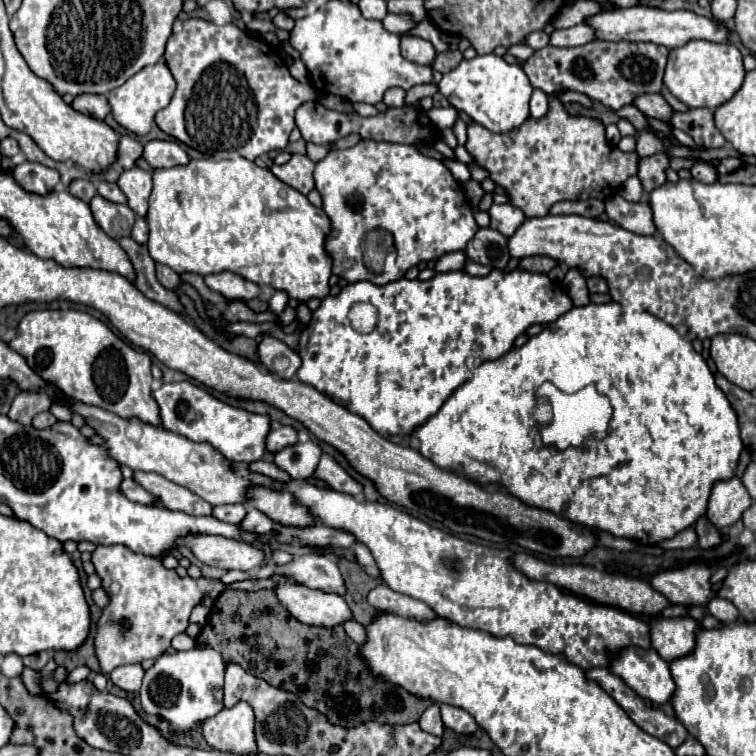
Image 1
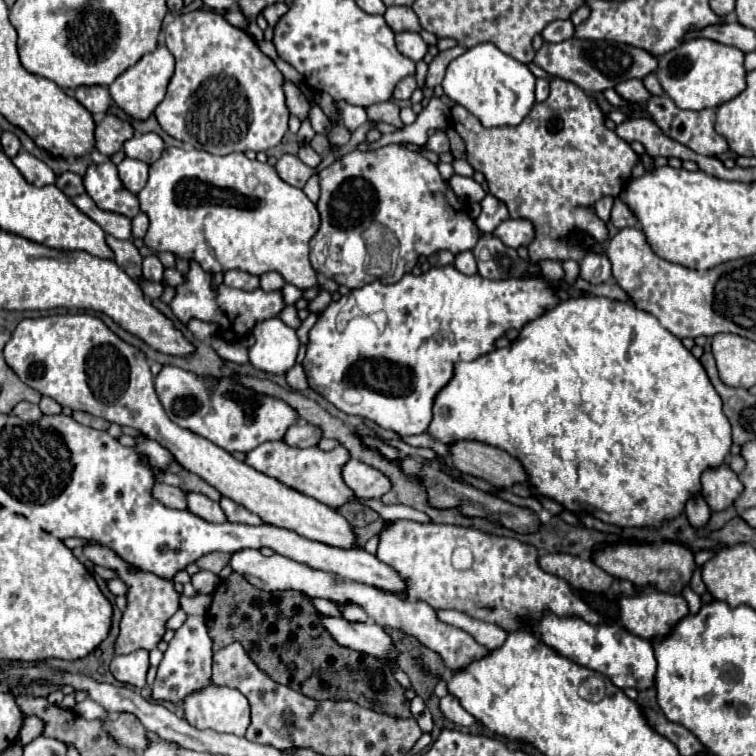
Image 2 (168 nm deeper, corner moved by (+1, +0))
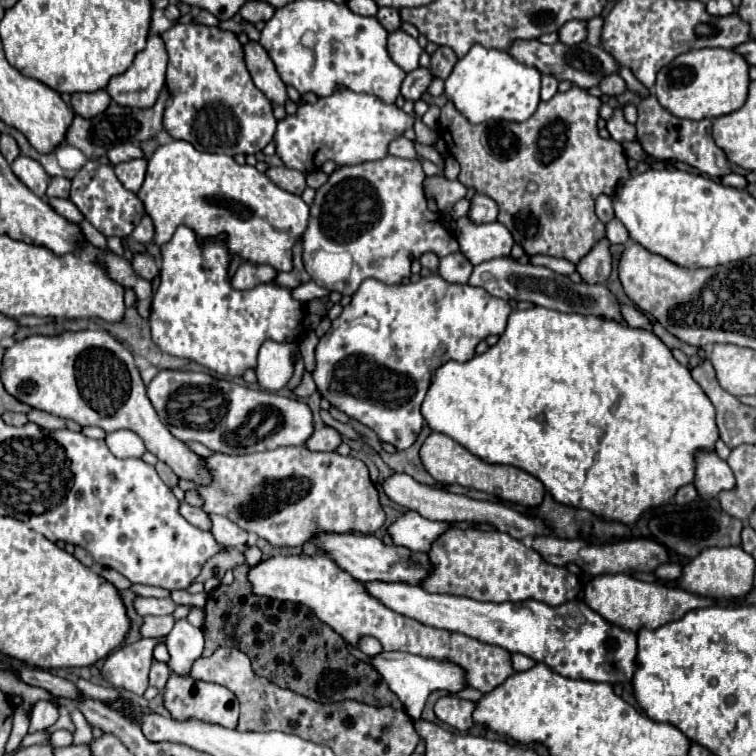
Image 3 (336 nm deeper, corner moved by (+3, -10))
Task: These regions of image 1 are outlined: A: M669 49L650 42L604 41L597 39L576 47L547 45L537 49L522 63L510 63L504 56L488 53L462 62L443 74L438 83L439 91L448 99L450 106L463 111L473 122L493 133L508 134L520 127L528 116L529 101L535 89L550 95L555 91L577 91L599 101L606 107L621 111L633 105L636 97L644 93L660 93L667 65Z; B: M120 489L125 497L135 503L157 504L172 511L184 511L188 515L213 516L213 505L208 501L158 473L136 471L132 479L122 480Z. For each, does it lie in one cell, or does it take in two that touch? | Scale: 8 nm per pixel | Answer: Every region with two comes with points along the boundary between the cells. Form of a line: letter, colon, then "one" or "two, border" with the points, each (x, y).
A: two, border (521, 63), (520, 65), (529, 80), (529, 84), (533, 88)
B: two, border (132, 478), (151, 492), (160, 501), (160, 504)

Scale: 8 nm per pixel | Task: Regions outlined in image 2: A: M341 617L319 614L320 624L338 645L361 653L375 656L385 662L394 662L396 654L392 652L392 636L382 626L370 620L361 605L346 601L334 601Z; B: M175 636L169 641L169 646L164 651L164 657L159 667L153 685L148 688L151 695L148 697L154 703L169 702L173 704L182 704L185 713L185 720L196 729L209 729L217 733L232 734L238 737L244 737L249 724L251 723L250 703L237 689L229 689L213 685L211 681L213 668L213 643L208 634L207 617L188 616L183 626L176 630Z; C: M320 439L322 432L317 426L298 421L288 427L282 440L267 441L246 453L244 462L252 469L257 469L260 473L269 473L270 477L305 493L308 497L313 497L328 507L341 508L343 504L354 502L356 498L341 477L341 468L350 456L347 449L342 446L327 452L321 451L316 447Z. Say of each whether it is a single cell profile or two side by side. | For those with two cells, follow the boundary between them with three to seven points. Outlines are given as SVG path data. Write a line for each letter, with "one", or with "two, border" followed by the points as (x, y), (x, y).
A: two, border (342, 616), (351, 621), (369, 620)
B: two, border (211, 684), (201, 691), (192, 692), (182, 703)
C: two, border (282, 439), (291, 446), (315, 447)

